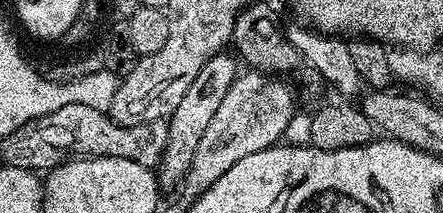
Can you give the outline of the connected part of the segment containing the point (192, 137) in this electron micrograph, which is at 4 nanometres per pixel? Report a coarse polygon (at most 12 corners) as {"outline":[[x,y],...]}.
{"outline":[[233,53],[212,56],[168,119],[156,167],[177,187],[220,100],[240,73]]}

